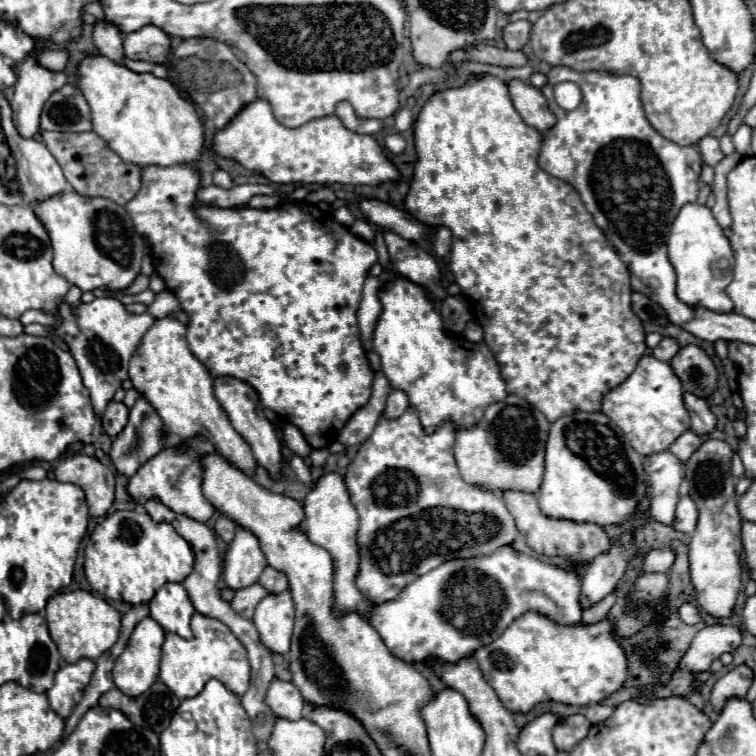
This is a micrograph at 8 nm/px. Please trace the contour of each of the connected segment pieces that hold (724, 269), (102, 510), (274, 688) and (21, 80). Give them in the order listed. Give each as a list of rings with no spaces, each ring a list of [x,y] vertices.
[[[691,202],[691,204],[685,204],[681,208],[681,212],[677,214],[677,218],[669,230],[667,252],[669,252],[669,262],[673,264],[673,268],[677,272],[677,298],[681,302],[685,302],[689,306],[703,306],[703,308],[709,308],[713,312],[731,312],[733,310],[733,302],[725,294],[725,288],[733,280],[733,264],[735,264],[731,242],[705,204]]]
[[[71,454],[61,458],[55,468],[55,478],[77,484],[85,492],[91,516],[105,516],[113,506],[115,476],[93,456]]]
[[[275,678],[267,690],[265,702],[279,718],[299,720],[303,716],[305,702],[299,688],[293,682],[283,682]]]
[[[27,56],[27,60],[17,70],[15,96],[11,100],[13,106],[13,124],[19,134],[25,138],[33,138],[39,132],[39,114],[45,100],[51,92],[59,90],[67,82],[63,72],[53,72],[37,64],[35,56]]]

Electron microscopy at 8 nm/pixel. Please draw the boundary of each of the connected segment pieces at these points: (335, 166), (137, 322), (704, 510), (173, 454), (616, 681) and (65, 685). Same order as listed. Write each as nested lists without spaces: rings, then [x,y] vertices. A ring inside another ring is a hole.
[[[255,98],[213,136],[217,156],[237,160],[243,168],[261,172],[277,184],[381,184],[397,180],[397,168],[387,160],[373,136],[347,130],[337,116],[323,116],[299,128],[285,128],[273,116],[267,100]]]
[[[101,296],[89,304],[79,302],[77,306],[61,300],[55,316],[61,318],[61,324],[53,328],[53,334],[67,344],[71,356],[79,366],[83,384],[91,394],[93,408],[97,416],[101,416],[105,406],[113,400],[113,394],[121,388],[121,382],[129,376],[129,360],[141,346],[141,340],[155,322],[155,318],[147,312],[143,314],[127,312],[123,302],[113,296],[111,298]]]
[[[709,438],[685,464],[685,478],[691,486],[689,496],[699,508],[697,530],[689,542],[691,584],[697,592],[699,606],[715,618],[733,614],[741,588],[741,516],[737,512],[737,478],[731,474],[731,454],[733,450],[727,442]]]
[[[195,434],[191,438],[185,438],[185,440],[175,440],[173,444],[165,446],[159,454],[155,454],[151,460],[147,460],[129,478],[127,492],[141,506],[149,500],[161,500],[167,508],[171,508],[177,514],[185,514],[193,520],[207,522],[215,514],[215,508],[213,508],[213,504],[209,504],[205,500],[203,490],[201,490],[201,482],[203,482],[201,460],[205,456],[211,456],[211,454],[217,454],[217,450],[203,434]]]
[[[525,612],[521,618],[513,620],[513,624],[497,640],[493,640],[487,646],[481,646],[473,656],[479,662],[485,680],[489,672],[491,680],[487,682],[493,686],[505,708],[509,712],[519,714],[529,714],[537,704],[543,702],[571,706],[599,704],[607,696],[623,688],[627,680],[627,654],[621,648],[613,632],[613,622],[609,618],[603,618],[597,624],[557,624],[555,620],[549,620],[549,616],[541,616],[539,612]]]
[[[81,658],[75,664],[63,664],[57,670],[53,688],[47,692],[51,708],[61,716],[69,718],[73,708],[81,702],[81,696],[91,680],[91,674],[95,670],[95,662]]]

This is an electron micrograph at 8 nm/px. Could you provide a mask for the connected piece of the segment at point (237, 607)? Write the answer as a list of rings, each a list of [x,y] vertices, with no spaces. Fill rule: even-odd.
[[[251,584],[251,586],[241,588],[241,590],[235,592],[235,598],[231,600],[231,606],[243,618],[253,618],[253,612],[255,612],[257,604],[265,596],[267,596],[267,592],[265,592],[265,588],[261,588],[261,584]]]

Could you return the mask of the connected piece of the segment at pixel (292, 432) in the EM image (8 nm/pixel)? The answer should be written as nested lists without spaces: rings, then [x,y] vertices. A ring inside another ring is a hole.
[[[285,424],[285,426],[283,426],[283,440],[285,440],[287,448],[289,448],[293,454],[303,456],[303,458],[309,456],[311,448],[309,448],[309,444],[305,442],[305,438],[303,438],[303,434],[301,434],[301,430],[299,430],[297,426]]]

